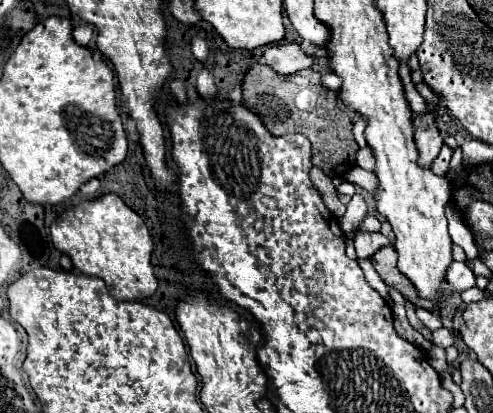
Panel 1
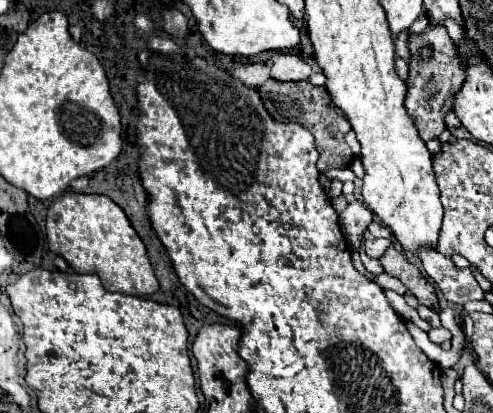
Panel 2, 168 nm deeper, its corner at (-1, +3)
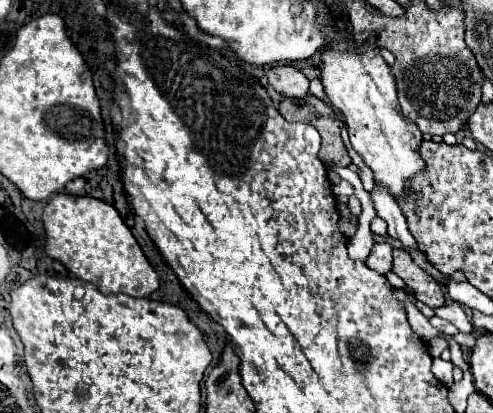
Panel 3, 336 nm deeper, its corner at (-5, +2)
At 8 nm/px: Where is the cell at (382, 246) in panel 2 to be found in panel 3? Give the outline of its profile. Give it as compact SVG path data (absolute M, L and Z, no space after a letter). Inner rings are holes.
M375 243L371 249L371 255L367 257L367 267L371 267L377 273L391 271L391 251L393 247L389 243Z

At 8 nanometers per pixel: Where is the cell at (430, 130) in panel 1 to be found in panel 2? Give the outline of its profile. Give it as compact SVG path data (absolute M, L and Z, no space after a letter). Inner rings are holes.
M427 26L421 34L409 36L409 78L407 78L407 94L405 94L405 108L409 116L413 118L419 136L427 142L431 138L437 138L445 130L445 116L453 110L455 92L465 82L465 68L461 66L461 60L457 58L457 46L449 38L445 26ZM421 48L433 48L431 56L427 60L421 58Z

